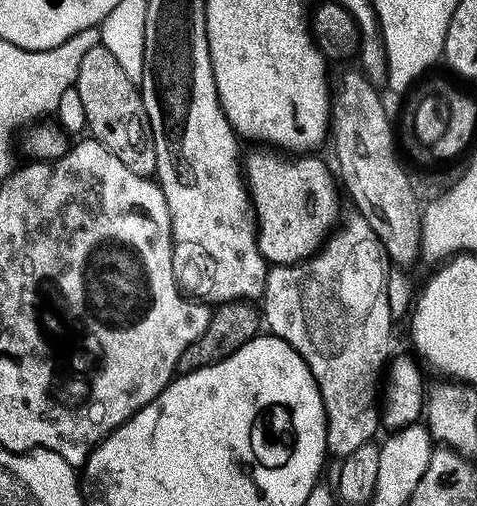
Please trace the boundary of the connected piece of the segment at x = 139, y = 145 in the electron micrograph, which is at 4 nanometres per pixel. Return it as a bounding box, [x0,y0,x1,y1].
[73,44,160,178]

